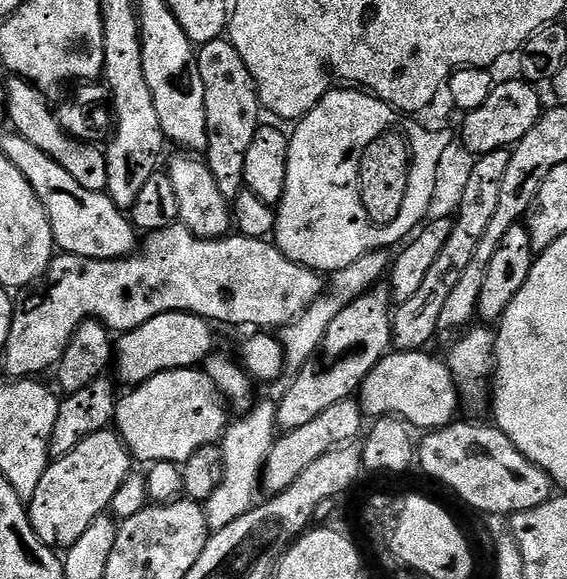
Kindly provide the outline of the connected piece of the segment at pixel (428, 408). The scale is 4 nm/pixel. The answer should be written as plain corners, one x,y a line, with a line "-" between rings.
391,351
372,367
364,379
362,388
356,394
356,400
363,414
370,419
381,419
397,415
409,423
415,430
429,431
443,429
455,420
454,408
460,402
454,388
454,377
446,366
445,360
429,357
429,352
400,353

